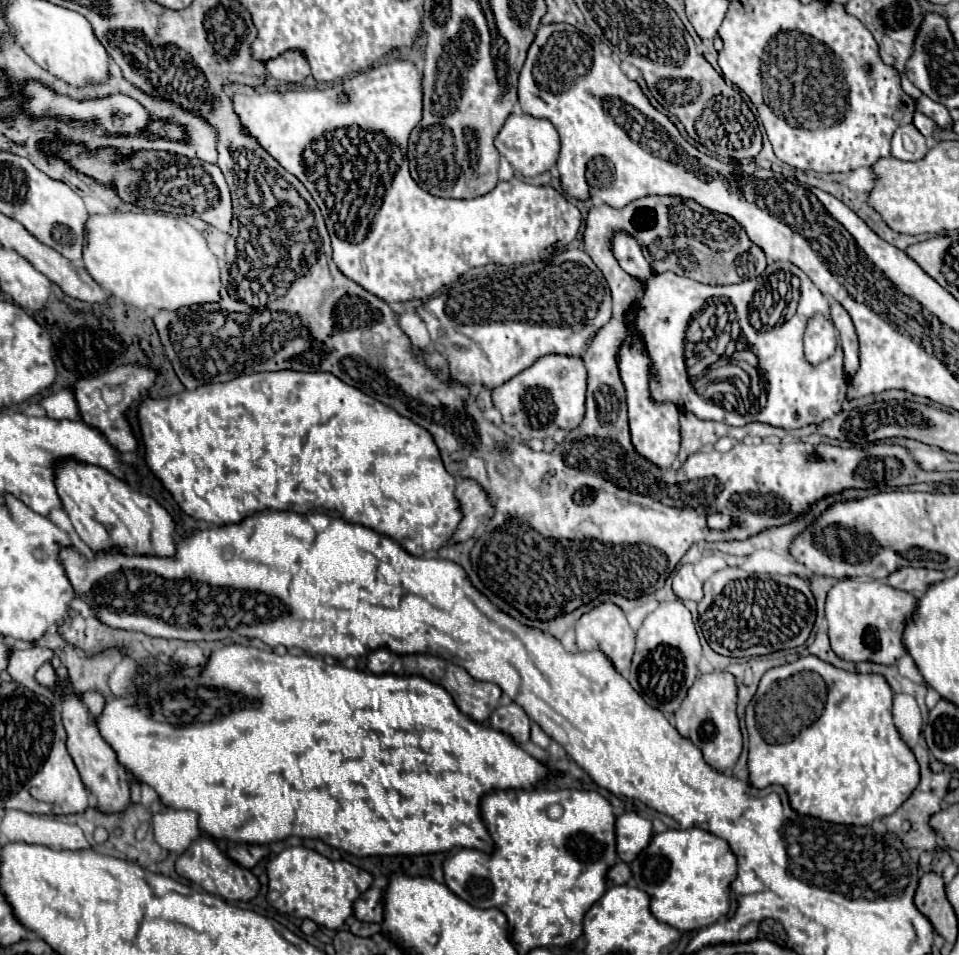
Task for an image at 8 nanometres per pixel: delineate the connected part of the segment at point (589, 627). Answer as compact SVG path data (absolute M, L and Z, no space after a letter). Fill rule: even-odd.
M601 603L591 611L587 611L585 615L581 615L581 619L575 625L575 633L579 651L593 651L593 649L603 651L613 661L615 669L621 673L631 667L631 657L635 651L635 631L627 623L623 609L617 607L615 603Z

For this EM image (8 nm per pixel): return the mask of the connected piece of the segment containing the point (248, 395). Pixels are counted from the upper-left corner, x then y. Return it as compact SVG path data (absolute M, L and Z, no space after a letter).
M293 369L283 371L271 371L271 373L251 373L235 377L227 383L215 383L215 385L201 385L195 391L183 391L167 399L145 399L139 409L139 423L141 433L145 439L145 451L147 451L147 465L149 469L161 479L161 483L171 491L177 505L191 515L197 521L205 521L207 525L225 527L233 523L245 521L249 515L263 513L263 511L295 511L295 513L325 513L325 515L337 515L345 521L365 525L381 535L387 535L395 539L405 551L411 555L425 555L429 551L439 551L453 539L453 531L457 531L457 523L461 523L461 507L457 507L455 491L455 477L447 473L445 465L441 463L437 443L433 443L433 437L423 427L417 427L411 419L405 419L403 415L397 415L393 407L385 407L385 403L365 395L363 391L357 391L355 387L349 387L341 379L337 379L333 373L303 373Z

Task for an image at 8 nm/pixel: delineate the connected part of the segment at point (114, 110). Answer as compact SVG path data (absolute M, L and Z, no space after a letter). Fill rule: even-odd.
M37 81L27 83L25 95L29 97L29 113L33 117L57 115L63 119L97 121L101 125L101 129L105 129L109 133L137 133L139 129L143 129L149 123L147 111L137 101L133 101L131 97L125 97L125 95L115 95L115 97L107 97L107 99L99 99L99 101L73 101L69 97L55 95L49 87L45 87L43 83L37 83ZM37 91L41 91L41 95L37 95Z

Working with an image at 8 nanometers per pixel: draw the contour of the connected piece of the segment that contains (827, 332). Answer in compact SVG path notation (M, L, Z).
M823 315L811 317L805 331L805 359L811 365L819 365L833 355L835 345L837 345L837 331L831 319Z

